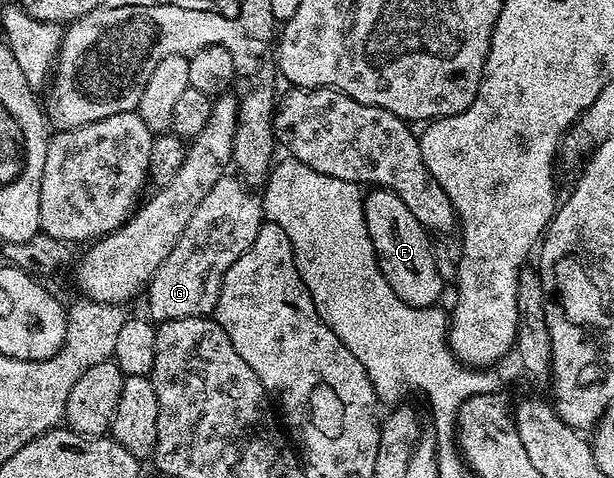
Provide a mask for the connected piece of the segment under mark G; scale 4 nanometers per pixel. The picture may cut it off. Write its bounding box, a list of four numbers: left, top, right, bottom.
[145,174,264,322]

